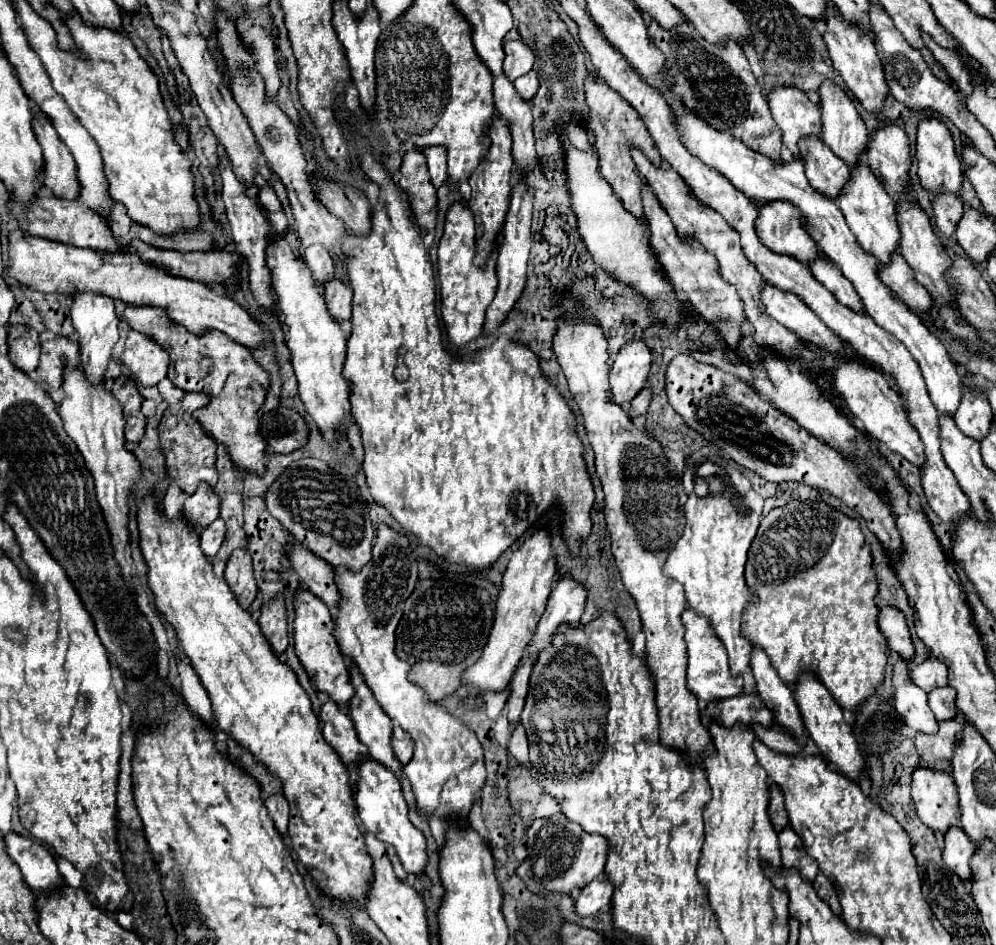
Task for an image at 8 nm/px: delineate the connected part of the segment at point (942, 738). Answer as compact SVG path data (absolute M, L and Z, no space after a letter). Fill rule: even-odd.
M957 721L939 723L937 735L915 735L915 747L919 751L921 765L931 771L951 771L951 759L961 735L963 725Z

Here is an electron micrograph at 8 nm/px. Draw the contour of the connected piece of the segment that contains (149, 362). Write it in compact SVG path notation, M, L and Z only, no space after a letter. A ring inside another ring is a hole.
M129 331L121 361L125 367L133 371L133 375L145 387L157 385L161 379L167 377L167 367L169 367L167 351L143 333Z

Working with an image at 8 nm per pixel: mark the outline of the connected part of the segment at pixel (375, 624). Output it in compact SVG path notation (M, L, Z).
M385 523L377 525L375 531L375 543L373 543L373 559L367 563L361 571L351 571L337 567L335 569L335 585L339 589L339 609L333 619L333 637L341 649L341 653L357 665L361 671L367 687L373 691L375 699L383 707L383 711L391 717L391 721L399 727L403 727L415 741L415 753L413 759L403 767L403 773L409 777L417 807L425 815L439 815L441 819L447 819L451 813L457 817L467 819L475 797L481 793L485 785L485 761L483 761L483 749L477 741L477 735L461 723L455 715L447 713L447 709L435 701L429 701L425 689L421 689L417 683L409 681L409 663L401 661L395 655L395 629L403 617L403 605L407 597L413 593L417 583L417 559L413 553L411 539L403 533L393 531Z

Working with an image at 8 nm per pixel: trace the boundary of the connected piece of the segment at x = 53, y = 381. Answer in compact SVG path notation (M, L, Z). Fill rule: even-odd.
M55 337L53 341L45 341L41 347L41 361L37 365L37 375L49 383L51 387L61 387L63 383L63 357L71 363L77 363L79 347L71 343L67 337Z

